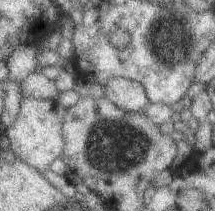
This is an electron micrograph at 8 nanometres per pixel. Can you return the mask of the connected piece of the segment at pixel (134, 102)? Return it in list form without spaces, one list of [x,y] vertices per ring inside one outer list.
[[[123,77],[110,78],[103,85],[103,92],[103,96],[112,102],[113,106],[128,113],[141,112],[149,103],[141,84]]]

